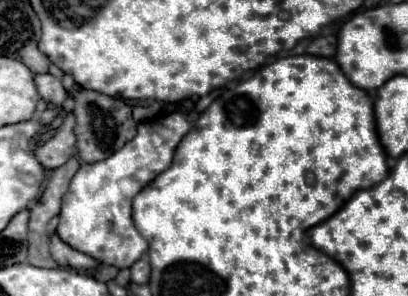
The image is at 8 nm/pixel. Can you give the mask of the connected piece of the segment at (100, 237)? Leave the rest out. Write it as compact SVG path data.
M170 113L162 119L140 123L138 135L110 155L110 159L82 165L62 199L58 237L100 263L130 269L148 251L146 239L142 239L132 221L132 199L170 167L176 147L190 129L192 125L180 113Z

